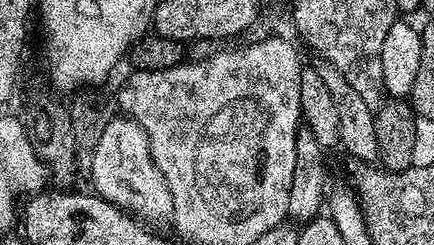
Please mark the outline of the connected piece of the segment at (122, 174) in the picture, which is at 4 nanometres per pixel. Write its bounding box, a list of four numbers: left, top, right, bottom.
[90,117,174,221]

